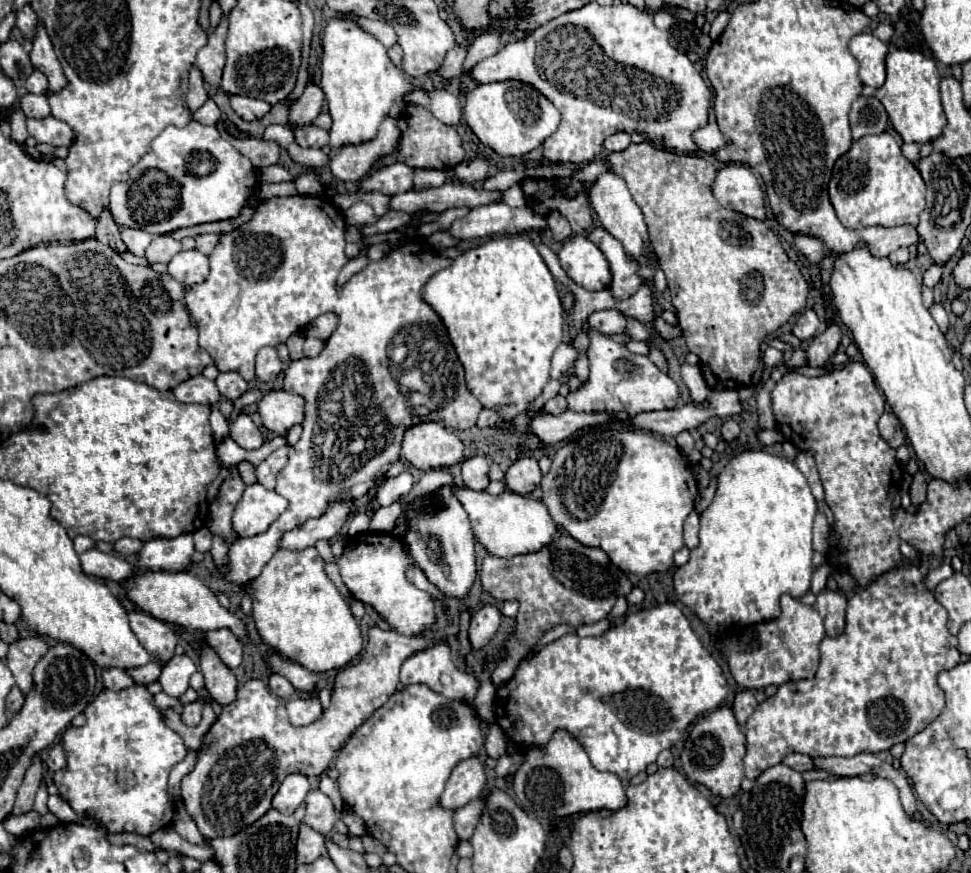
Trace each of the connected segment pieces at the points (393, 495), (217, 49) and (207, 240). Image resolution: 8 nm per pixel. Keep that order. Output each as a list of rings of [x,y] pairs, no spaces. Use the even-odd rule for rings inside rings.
[[[408,471],[400,473],[398,477],[394,479],[386,479],[380,487],[378,487],[378,493],[376,493],[376,499],[380,501],[380,505],[392,505],[398,497],[402,497],[404,493],[408,493],[414,485],[414,479]]]
[[[222,17],[214,33],[208,33],[208,43],[198,51],[194,61],[194,67],[202,73],[204,81],[210,83],[212,87],[220,87],[222,69],[226,63],[226,53],[224,53],[226,31],[228,31],[228,23],[226,23],[226,17]]]
[[[198,235],[196,237],[196,249],[204,255],[210,255],[216,243],[218,243],[218,235]]]

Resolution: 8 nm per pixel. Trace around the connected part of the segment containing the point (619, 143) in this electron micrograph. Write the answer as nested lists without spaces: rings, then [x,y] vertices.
[[[618,131],[614,135],[610,135],[604,143],[604,149],[606,151],[624,151],[626,147],[630,145],[630,133],[624,133],[624,131]]]

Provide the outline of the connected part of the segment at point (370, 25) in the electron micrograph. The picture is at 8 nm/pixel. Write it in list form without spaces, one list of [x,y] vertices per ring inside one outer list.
[[[360,17],[360,19],[358,19],[358,25],[360,25],[364,31],[368,31],[370,35],[374,35],[384,47],[392,47],[392,45],[398,41],[398,37],[394,35],[394,29],[392,29],[388,23]]]

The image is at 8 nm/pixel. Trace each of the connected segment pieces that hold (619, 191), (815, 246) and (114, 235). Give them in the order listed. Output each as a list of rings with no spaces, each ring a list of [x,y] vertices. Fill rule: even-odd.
[[[602,173],[596,177],[594,185],[590,187],[588,191],[588,199],[590,199],[590,205],[592,209],[596,211],[602,227],[614,235],[624,247],[626,247],[626,253],[630,253],[632,257],[636,257],[638,265],[640,265],[640,275],[644,281],[650,281],[652,283],[652,277],[654,277],[654,271],[650,267],[650,261],[656,257],[652,247],[650,247],[650,237],[648,237],[648,231],[646,231],[646,223],[644,223],[644,217],[642,217],[642,211],[640,207],[634,203],[624,179],[616,173]]]
[[[794,235],[794,245],[800,253],[806,255],[810,263],[820,263],[822,261],[822,243],[810,235]]]
[[[106,209],[96,219],[96,239],[110,245],[118,253],[126,251],[126,245],[122,243],[122,237],[120,237],[120,227],[114,223],[112,215]]]

